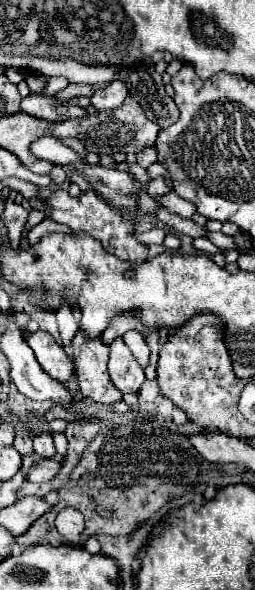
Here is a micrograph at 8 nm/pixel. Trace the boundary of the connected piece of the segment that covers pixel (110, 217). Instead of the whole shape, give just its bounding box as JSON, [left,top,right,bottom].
[45,189,147,263]

